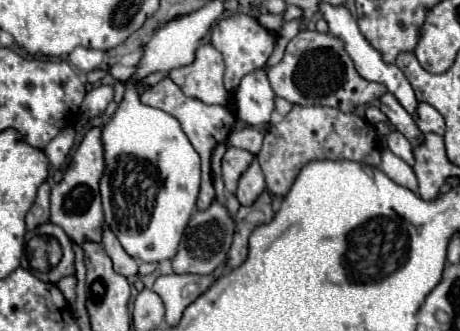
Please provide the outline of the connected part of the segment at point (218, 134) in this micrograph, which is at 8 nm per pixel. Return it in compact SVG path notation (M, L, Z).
M165 78L163 82L147 88L141 92L141 102L159 110L165 110L169 114L173 114L179 122L183 132L189 136L191 144L195 146L195 150L201 156L201 192L199 192L199 200L197 200L197 208L199 210L207 210L207 206L211 206L211 202L215 200L215 190L213 190L213 180L211 180L211 154L215 150L217 144L221 144L223 140L229 138L229 134L235 128L237 116L235 116L235 108L231 104L225 106L207 106L195 98L187 98L181 88L171 82L169 78Z

